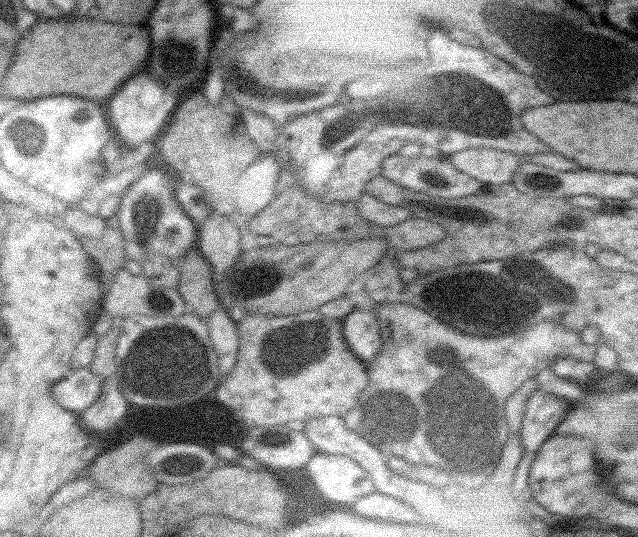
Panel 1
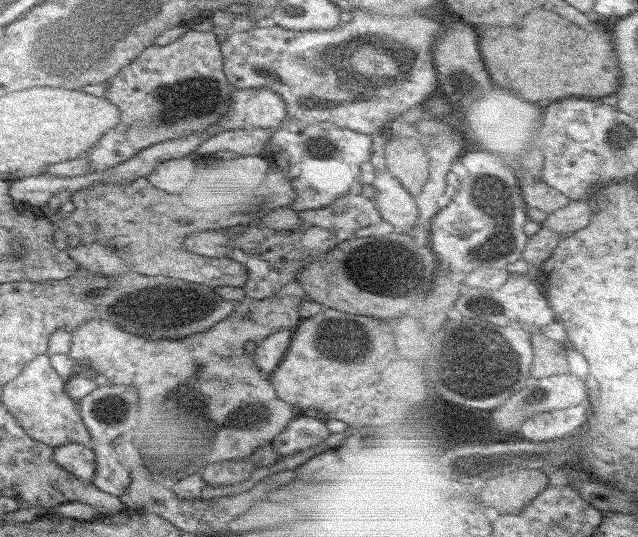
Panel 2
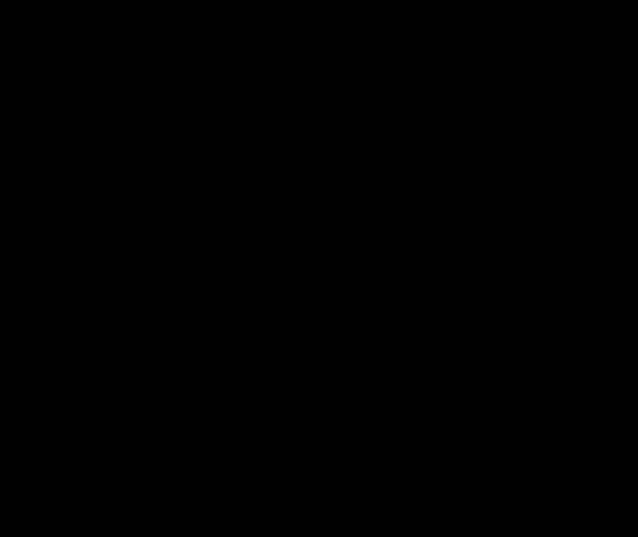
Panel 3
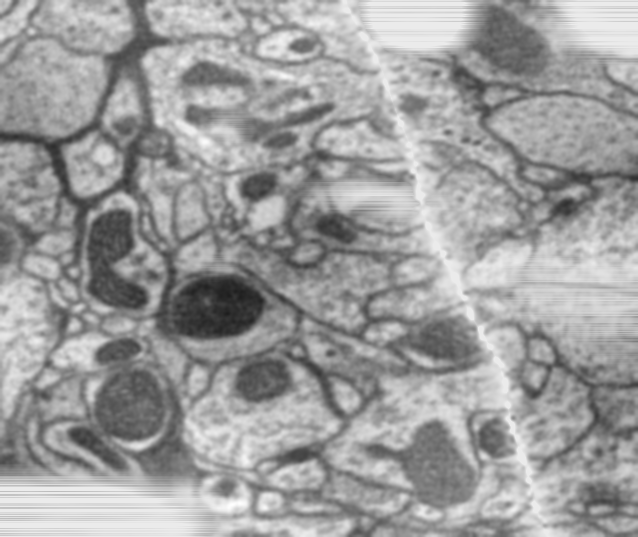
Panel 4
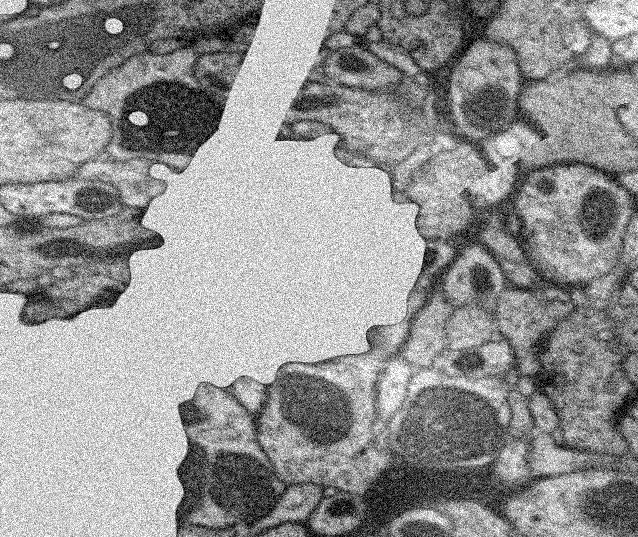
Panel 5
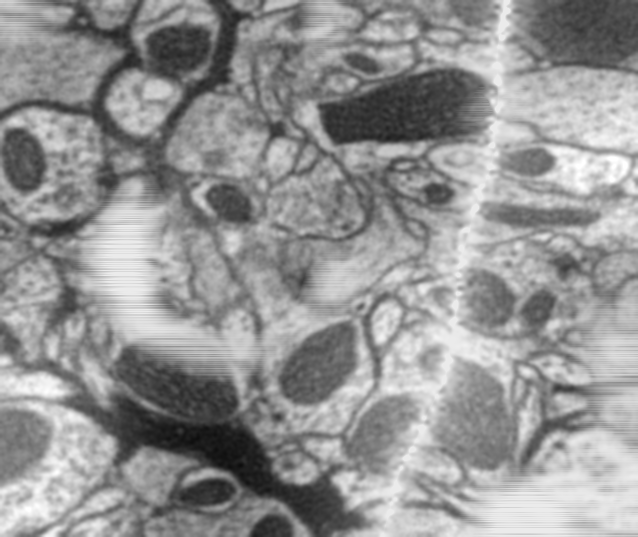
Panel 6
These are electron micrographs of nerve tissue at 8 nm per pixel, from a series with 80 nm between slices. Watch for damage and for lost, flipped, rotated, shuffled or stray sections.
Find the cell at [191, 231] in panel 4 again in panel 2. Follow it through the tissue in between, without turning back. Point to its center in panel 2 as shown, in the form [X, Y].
[406, 160]

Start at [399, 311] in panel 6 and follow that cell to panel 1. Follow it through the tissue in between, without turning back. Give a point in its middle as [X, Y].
[361, 328]

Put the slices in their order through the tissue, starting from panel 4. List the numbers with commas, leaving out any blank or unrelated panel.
4, 2, 1, 5, 6

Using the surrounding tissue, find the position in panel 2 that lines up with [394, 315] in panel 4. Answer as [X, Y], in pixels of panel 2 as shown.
[218, 281]

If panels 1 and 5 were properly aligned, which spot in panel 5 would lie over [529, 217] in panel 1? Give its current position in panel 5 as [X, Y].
[108, 241]

